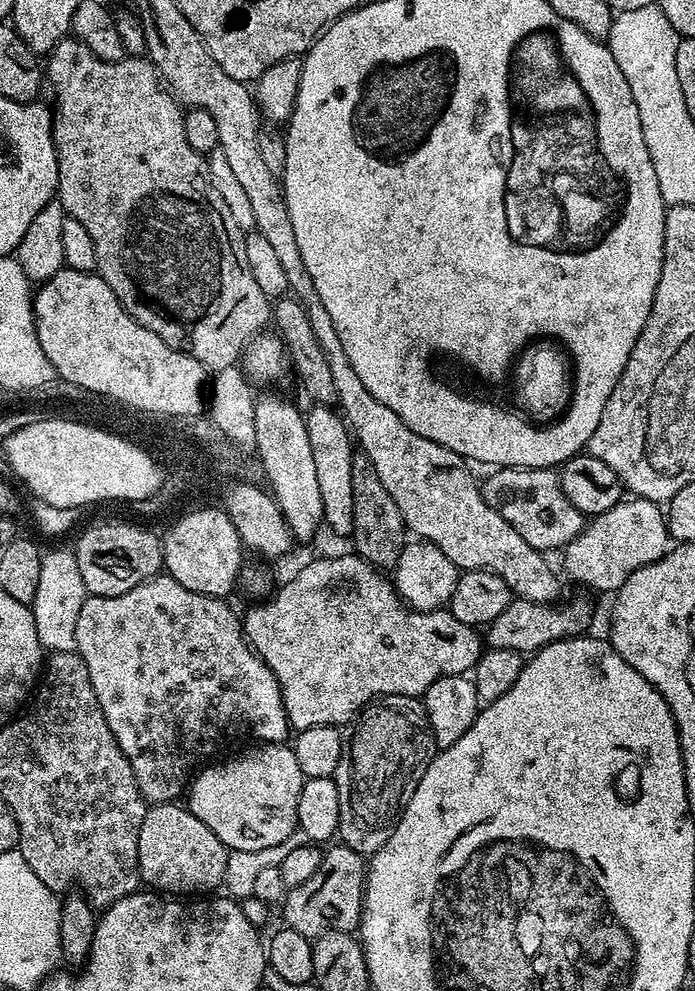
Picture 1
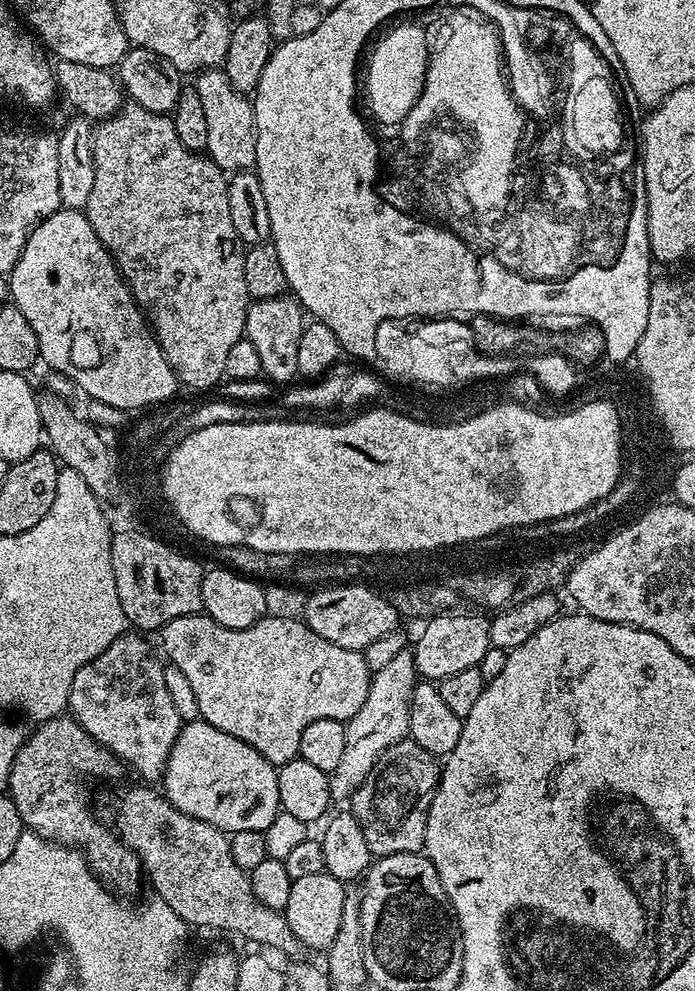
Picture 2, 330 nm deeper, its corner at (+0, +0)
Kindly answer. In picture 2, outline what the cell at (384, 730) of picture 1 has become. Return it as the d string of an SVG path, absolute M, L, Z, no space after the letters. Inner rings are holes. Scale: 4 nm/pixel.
M410 738L397 742L382 757L382 763L350 797L352 816L362 826L366 846L373 857L424 852L424 831L432 794L440 781L441 765ZM352 804L352 805L351 805Z

